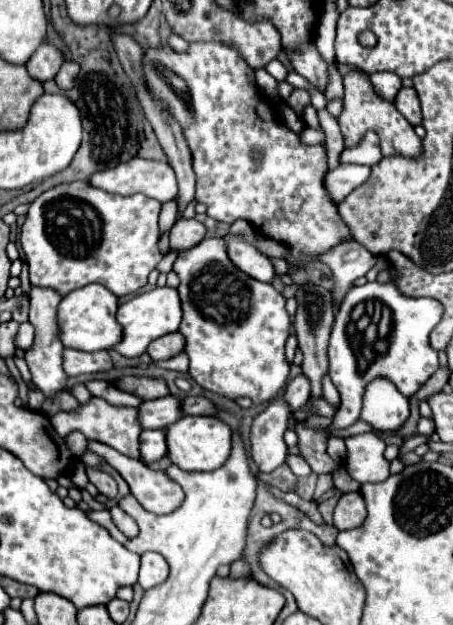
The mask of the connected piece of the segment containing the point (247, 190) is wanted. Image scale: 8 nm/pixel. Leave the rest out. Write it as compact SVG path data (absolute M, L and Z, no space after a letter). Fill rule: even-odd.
M194 43L184 53L176 53L170 49L148 49L144 57L144 73L148 89L164 99L170 111L176 115L178 123L184 129L186 141L192 151L192 167L196 173L196 201L208 207L208 217L216 221L232 223L238 217L244 217L254 223L266 237L276 239L280 243L288 243L290 255L286 261L302 265L310 261L310 255L322 253L330 249L336 241L344 241L350 237L346 223L338 215L338 205L332 201L324 187L324 177L328 173L326 155L320 145L306 147L300 143L298 135L286 129L280 119L270 109L270 103L262 99L264 95L256 89L254 69L242 61L242 57L224 43ZM158 69L168 69L184 79L186 95L178 95L166 77Z

